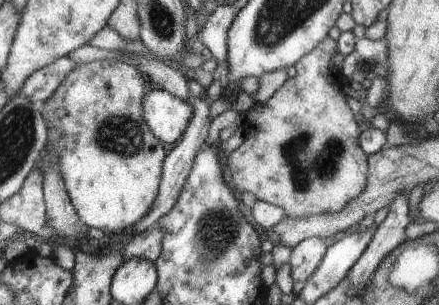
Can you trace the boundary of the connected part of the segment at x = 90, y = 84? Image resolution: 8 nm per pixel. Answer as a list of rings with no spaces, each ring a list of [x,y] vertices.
[[[95,60],[73,67],[72,71],[63,79],[63,82],[55,89],[55,93],[47,100],[38,104],[39,110],[47,123],[47,141],[39,151],[34,169],[44,175],[43,162],[47,159],[47,156],[57,158],[59,162],[57,165],[58,171],[64,179],[63,182],[68,192],[68,197],[71,199],[72,205],[77,211],[81,222],[85,226],[102,229],[107,235],[128,230],[130,226],[134,226],[140,222],[153,209],[154,205],[156,205],[158,195],[160,195],[160,185],[163,175],[162,161],[165,161],[164,157],[167,157],[167,155],[161,140],[153,134],[153,131],[150,131],[149,124],[146,123],[144,118],[144,99],[147,93],[147,91],[144,91],[144,85],[146,85],[146,81],[142,79],[141,71],[134,69],[132,64],[127,64],[122,60]]]

